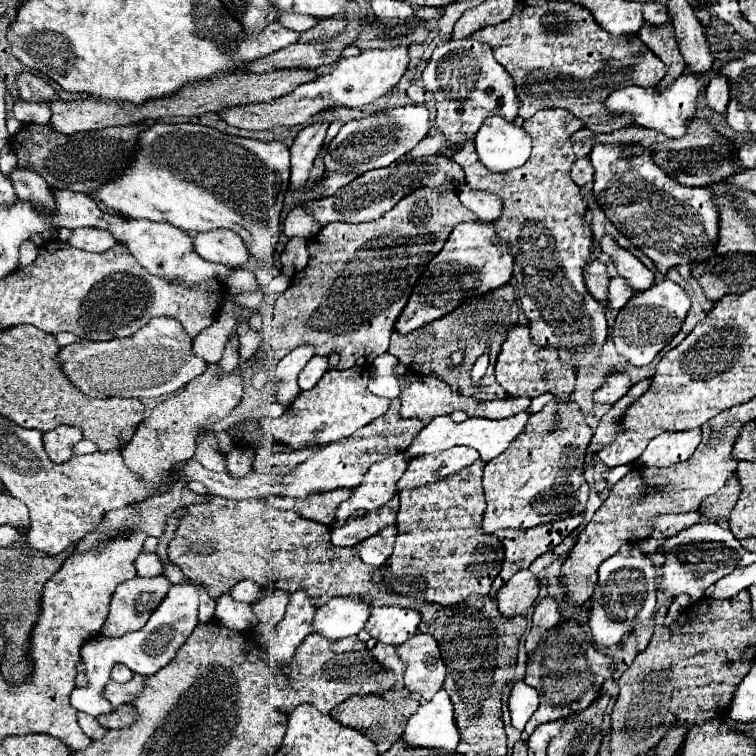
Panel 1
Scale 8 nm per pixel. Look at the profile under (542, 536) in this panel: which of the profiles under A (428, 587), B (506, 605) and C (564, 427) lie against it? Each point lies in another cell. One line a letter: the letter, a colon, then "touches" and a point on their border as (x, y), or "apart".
A: touches (501, 562)
B: touches (508, 579)
C: touches (538, 525)

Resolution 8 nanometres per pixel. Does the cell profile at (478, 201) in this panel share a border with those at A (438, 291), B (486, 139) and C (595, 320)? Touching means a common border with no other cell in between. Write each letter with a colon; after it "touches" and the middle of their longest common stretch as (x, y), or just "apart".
A: touches (484, 221)
B: apart
C: touches (488, 192)

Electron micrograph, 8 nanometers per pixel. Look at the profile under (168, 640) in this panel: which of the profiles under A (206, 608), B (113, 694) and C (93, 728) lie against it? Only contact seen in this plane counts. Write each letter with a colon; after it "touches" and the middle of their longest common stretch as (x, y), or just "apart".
A: touches (199, 602)
B: touches (105, 696)
C: touches (88, 713)

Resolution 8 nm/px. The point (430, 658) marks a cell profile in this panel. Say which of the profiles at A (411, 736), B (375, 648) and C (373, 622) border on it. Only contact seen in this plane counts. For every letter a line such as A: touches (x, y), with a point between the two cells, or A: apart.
A: touches (434, 694)
B: touches (402, 662)
C: touches (406, 640)

